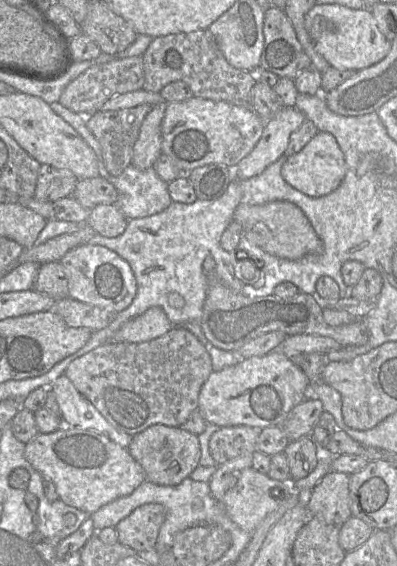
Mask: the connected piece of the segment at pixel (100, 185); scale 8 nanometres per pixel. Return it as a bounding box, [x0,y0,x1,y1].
[72,176,118,209]

